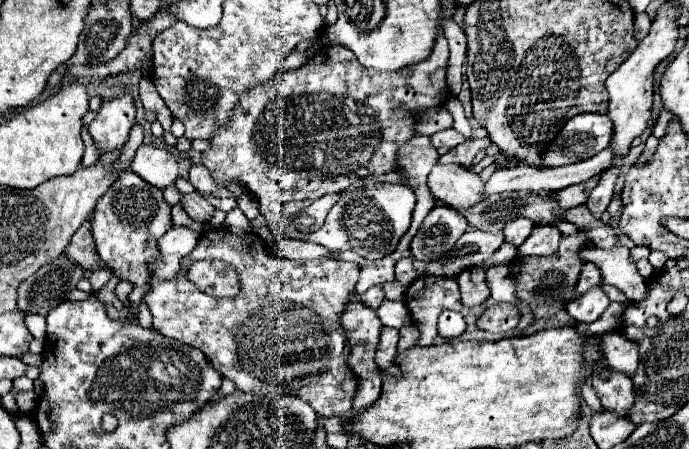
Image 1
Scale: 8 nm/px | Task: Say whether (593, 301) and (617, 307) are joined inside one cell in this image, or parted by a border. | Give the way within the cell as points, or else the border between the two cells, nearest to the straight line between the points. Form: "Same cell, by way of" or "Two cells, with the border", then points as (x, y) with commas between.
Two cells, with the border (577, 324), (583, 323), (587, 325), (596, 322), (606, 312), (606, 309), (609, 307), (609, 304), (612, 301)

